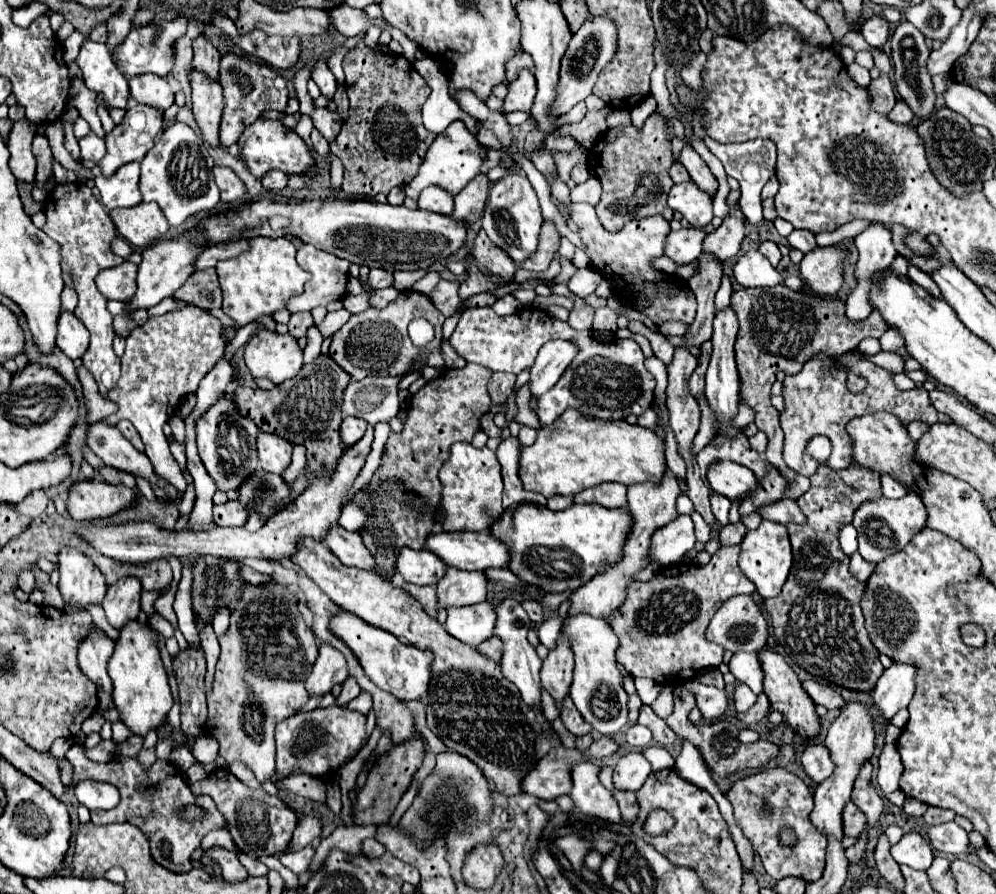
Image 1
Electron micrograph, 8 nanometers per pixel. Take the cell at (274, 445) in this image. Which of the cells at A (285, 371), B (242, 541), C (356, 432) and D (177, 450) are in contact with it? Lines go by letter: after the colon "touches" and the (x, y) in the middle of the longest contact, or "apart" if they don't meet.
A: apart
B: apart
C: apart
D: apart

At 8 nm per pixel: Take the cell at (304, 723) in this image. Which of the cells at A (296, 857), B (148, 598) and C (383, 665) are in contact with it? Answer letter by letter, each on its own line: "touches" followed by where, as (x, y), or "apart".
A: apart
B: apart
C: apart

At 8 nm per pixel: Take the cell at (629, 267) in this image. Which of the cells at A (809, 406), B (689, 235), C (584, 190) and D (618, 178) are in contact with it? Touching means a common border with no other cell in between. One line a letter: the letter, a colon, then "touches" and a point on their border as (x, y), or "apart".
A: apart
B: touches (664, 242)
C: touches (584, 202)
D: touches (627, 222)

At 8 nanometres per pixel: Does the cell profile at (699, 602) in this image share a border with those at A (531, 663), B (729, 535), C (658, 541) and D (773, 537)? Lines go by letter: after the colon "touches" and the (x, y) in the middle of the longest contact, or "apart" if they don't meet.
A: apart
B: touches (730, 544)
C: touches (670, 566)
D: touches (742, 571)

